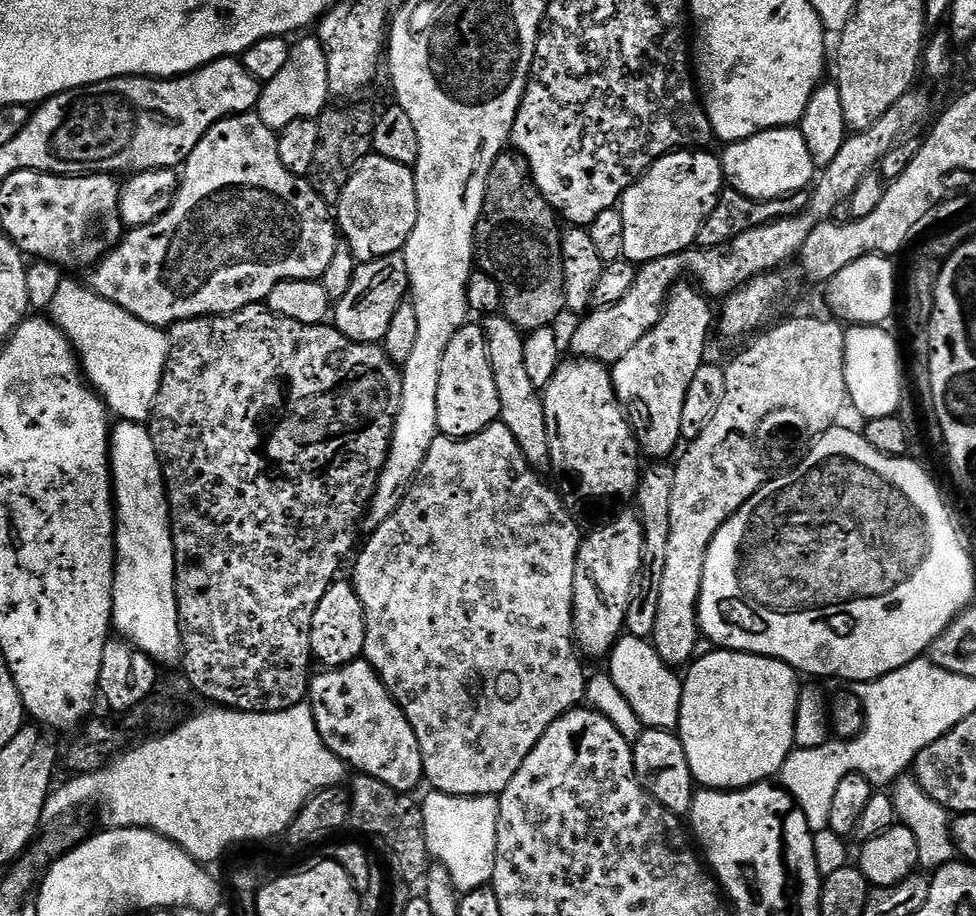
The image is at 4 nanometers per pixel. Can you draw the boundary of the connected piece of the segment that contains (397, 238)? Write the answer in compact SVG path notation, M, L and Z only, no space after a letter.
M375 154L365 156L354 169L345 189L342 190L340 200L334 205L334 219L343 243L350 246L352 256L357 262L377 260L386 254L401 251L414 230L414 222L418 222L415 171L409 165L390 162L390 158L382 158Z

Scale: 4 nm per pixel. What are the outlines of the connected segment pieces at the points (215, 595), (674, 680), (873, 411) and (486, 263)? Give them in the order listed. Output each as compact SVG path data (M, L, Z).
M258 303L258 304L251 304L251 305L250 305L250 306L246 306L246 307L245 307L245 308L243 308L243 309L242 309L242 310L238 310L238 311L237 311L237 312L232 312L232 313L231 313L231 314L229 314L229 316L199 316L199 317L198 317L198 318L190 318L190 319L189 319L189 320L183 320L183 321L182 321L182 322L178 322L178 323L177 323L177 324L174 324L174 325L172 325L172 327L171 327L171 328L169 328L169 329L167 329L167 334L168 334L168 342L169 342L169 345L170 345L170 347L169 347L169 349L168 349L168 365L166 365L166 366L165 366L165 367L164 367L164 377L163 377L163 378L162 378L162 386L161 386L161 387L160 387L160 389L159 389L159 390L158 390L158 398L157 398L157 399L156 399L156 401L155 401L155 402L154 402L154 406L153 406L153 407L152 407L152 414L151 414L151 417L150 417L150 419L149 419L149 420L148 420L148 421L147 421L147 424L146 424L146 427L147 427L147 430L148 430L148 433L149 433L149 434L150 434L150 435L152 435L152 441L153 441L153 442L154 442L154 450L155 450L155 451L156 451L156 453L157 453L157 454L158 454L158 458L159 458L159 459L160 459L160 466L161 466L161 468L163 468L163 470L164 470L164 487L165 487L165 488L167 488L167 489L168 489L168 510L169 510L169 513L170 513L170 515L171 515L171 517L172 517L172 541L173 541L173 542L174 542L174 550L175 550L175 551L176 551L176 597L177 597L177 598L178 598L178 618L179 618L179 619L180 619L180 646L181 646L181 649L182 649L182 669L183 669L183 668L184 668L184 676L185 676L185 678L186 678L186 679L188 679L188 680L189 680L189 682L190 682L190 683L192 683L192 688L193 688L193 690L194 690L194 691L196 691L196 692L197 692L197 694L198 694L198 695L200 695L200 696L205 696L205 698L206 698L206 699L208 699L208 700L212 700L212 701L208 701L208 702L211 702L211 703L212 703L212 704L213 704L213 705L216 705L216 706L223 706L223 707L225 707L225 708L227 708L227 709L229 709L229 710L235 710L235 711L237 711L237 712L281 712L281 711L282 711L282 710L290 710L290 709L291 709L291 708L293 708L293 707L294 707L294 706L298 706L298 705L299 705L299 704L302 704L302 703L305 703L305 700L306 700L306 697L307 697L307 695L308 695L308 685L309 685L309 683L310 683L310 671L309 671L309 672L308 672L308 667L310 667L310 666L311 666L311 667L313 667L313 664L314 664L314 661L313 661L313 659L312 659L312 647L311 647L311 646L310 646L310 626L311 626L311 625L312 625L312 623L313 623L313 622L314 622L314 610L318 610L318 602L322 602L322 594L326 594L326 590L327 590L327 589L328 589L328 587L329 587L329 586L331 586L331 584L332 584L332 582L333 582L333 580L335 580L335 579L337 579L337 576L338 576L338 573L339 573L339 572L336 572L336 571L338 571L338 570L339 570L339 568L340 568L340 556L348 556L348 555L350 555L350 556L349 556L349 557L351 557L351 556L352 556L352 555L353 555L353 552L354 552L354 549L355 549L355 548L356 548L356 547L357 547L357 544L356 544L356 535L358 535L358 534L359 534L359 532L362 532L362 521L363 521L363 519L364 519L364 517L365 517L365 515L366 515L366 509L367 509L367 507L368 507L368 504L369 504L369 503L370 503L370 502L371 502L371 500L372 500L372 495L373 495L373 494L374 494L374 490L375 490L375 489L376 489L376 483L377 483L377 482L378 482L378 478L379 478L379 477L380 477L380 471L381 471L381 470L382 470L382 466L383 466L383 465L384 465L384 463L385 463L385 462L386 462L386 458L387 458L387 457L388 457L388 447L389 447L389 446L390 446L390 442L391 442L391 441L392 441L392 431L393 431L393 430L394 430L394 426L395 426L395 425L396 425L396 415L397 415L397 414L398 414L398 410L399 410L399 409L400 409L400 407L401 407L401 406L402 406L402 372L401 372L401 369L400 369L400 368L399 368L399 367L398 367L398 366L397 366L397 364L396 364L396 363L394 363L394 362L393 362L393 361L392 361L392 359L390 359L390 358L389 358L389 356L388 356L388 355L387 355L387 354L386 354L386 353L384 353L384 350L383 350L383 347L381 347L381 345L380 345L380 344L359 344L359 343L358 343L358 342L354 342L354 341L353 341L353 340L351 340L351 339L350 339L350 338L346 338L346 337L345 337L345 336L344 336L344 335L342 335L342 334L341 334L341 332L339 332L339 331L338 331L338 330L337 330L337 328L335 328L335 326L333 326L333 325L332 325L332 324L331 324L331 323L328 323L328 322L325 322L325 323L323 323L323 324L303 324L303 323L302 323L302 322L294 322L294 318L282 318L282 317L281 317L281 316L279 316L279 315L278 315L278 314L274 314L274 313L273 313L273 312L271 312L271 311L270 311L270 309L269 309L269 308L268 308L268 307L266 307L266 306L265 306L265 305L264 305L264 304L263 304L263 303Z
M621 635L620 641L612 647L606 663L606 675L614 682L614 686L618 686L618 690L622 690L622 698L630 702L630 707L634 714L638 714L644 728L657 728L667 732L679 729L684 681L679 675L676 677L677 669L673 665L658 658L658 650L651 639Z
M858 324L844 334L844 381L848 400L865 421L897 415L904 396L904 380L900 377L900 348L887 332L887 327Z
M512 150L501 152L486 182L484 205L476 227L474 264L498 282L502 290L502 315L525 334L555 325L560 312L565 311L561 235L558 213L532 181L526 158Z

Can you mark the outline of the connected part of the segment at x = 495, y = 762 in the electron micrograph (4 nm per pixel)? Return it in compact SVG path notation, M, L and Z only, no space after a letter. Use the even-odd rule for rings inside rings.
M502 423L490 425L486 430L482 430L476 436L471 436L465 440L452 440L448 436L437 435L436 441L430 446L430 450L426 454L426 458L422 462L422 466L416 472L416 478L412 481L412 485L408 487L408 493L405 494L404 500L398 506L398 510L394 510L394 514L390 514L390 518L386 518L386 522L382 522L382 526L378 526L369 536L368 541L359 549L358 555L355 557L356 569L350 575L350 583L356 588L358 598L362 598L362 610L366 614L366 646L364 647L363 659L367 660L368 665L382 678L382 682L388 687L388 693L392 695L396 705L404 711L406 718L410 722L410 726L414 730L414 734L418 738L418 746L422 750L422 762L424 763L424 780L432 783L431 787L437 792L445 792L451 796L494 796L499 797L500 793L506 790L506 786L510 786L510 778L514 778L514 774L518 774L518 766L522 766L522 762L526 762L526 754L530 754L530 750L534 750L534 746L538 746L538 738L542 738L542 734L546 734L548 727L557 720L562 714L566 714L572 708L577 707L585 699L586 696L586 675L584 676L584 664L581 653L576 646L576 637L572 635L572 603L574 602L574 570L576 569L576 559L578 558L578 550L582 539L582 531L578 525L577 517L572 516L564 505L564 501L560 499L559 491L551 483L548 484L543 480L541 473L537 469L529 468L526 458L522 454L522 450L518 446L518 442L514 442L514 434L510 434L510 430L506 430L506 426Z

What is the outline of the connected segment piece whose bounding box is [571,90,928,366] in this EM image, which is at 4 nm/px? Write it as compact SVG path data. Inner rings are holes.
M909 90L869 129L849 135L842 150L838 150L838 155L834 157L834 162L830 162L830 166L826 166L815 177L805 211L797 216L783 216L781 220L771 220L769 224L746 230L722 246L693 246L687 252L670 254L666 258L654 258L648 264L639 265L634 282L626 292L626 298L622 298L622 302L614 302L614 306L596 308L581 319L585 320L572 332L571 355L582 360L597 360L605 366L617 364L619 360L626 358L626 353L637 342L642 342L642 338L646 338L648 331L659 322L661 314L664 313L664 304L668 301L668 293L685 277L695 281L705 296L727 298L744 284L749 284L754 277L783 269L783 264L791 256L793 259L799 255L802 246L810 238L810 230L829 219L839 203L848 201L858 182L862 182L862 178L868 176L879 165L880 159L887 152L891 152L909 134L915 133L912 131L927 116L927 98L916 90Z

